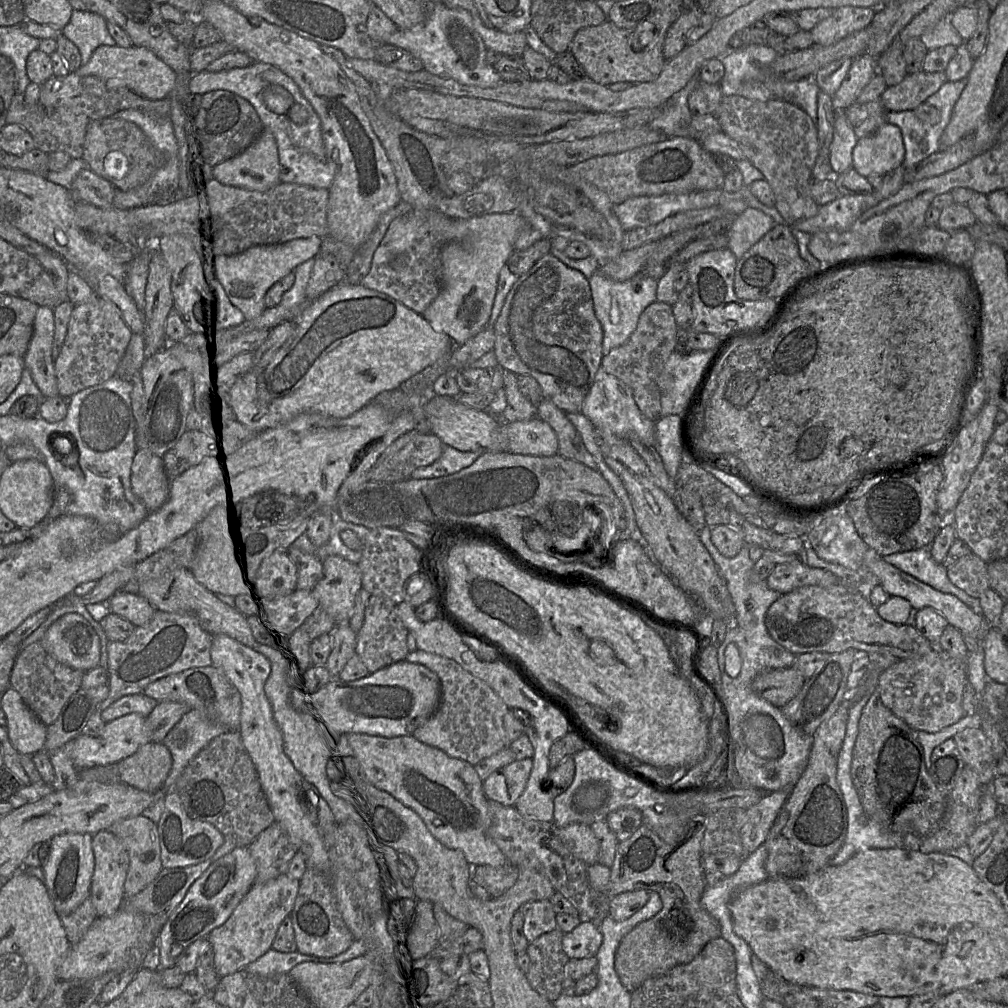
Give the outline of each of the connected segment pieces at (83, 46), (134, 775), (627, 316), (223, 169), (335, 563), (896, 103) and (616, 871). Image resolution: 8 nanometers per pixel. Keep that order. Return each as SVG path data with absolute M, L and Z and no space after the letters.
M73 9L70 21L62 30L79 50L81 65L86 64L100 46L116 45L107 29L107 21L99 14Z
M149 742L128 758L104 767L113 767L115 783L156 793L166 786L172 768L172 758L162 742Z
M598 270L589 278L594 313L603 330L603 356L623 345L635 331L641 313L656 302L657 283L658 279L641 272L623 282L614 281Z
M264 128L247 149L220 165L219 180L259 192L281 183L278 146L272 132Z
M329 555L323 561L323 576L314 586L313 593L337 622L349 620L358 592L362 588L362 575L357 564L342 556Z
M945 71L908 73L895 86L887 86L880 102L885 111L914 110L947 81Z
M695 815L688 824L684 840L671 845L642 824L616 847L605 893L613 897L621 892L645 889L657 892L663 903L656 915L623 936L615 952L614 969L630 993L647 979L661 976L677 965L690 963L709 941L721 937L719 922L701 904L706 887L701 850L706 825L706 815Z

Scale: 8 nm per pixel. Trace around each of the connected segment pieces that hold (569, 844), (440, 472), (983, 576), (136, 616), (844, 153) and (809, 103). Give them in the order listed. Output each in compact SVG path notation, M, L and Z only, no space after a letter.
M570 823L555 827L555 835L578 859L588 865L598 862L600 843L589 825Z
M444 446L442 455L432 464L417 468L411 473L413 479L429 479L457 473L472 465L481 452L462 451L450 446Z
M970 553L947 568L949 580L973 598L979 598L990 588L987 563Z
M125 590L115 593L108 600L108 606L112 613L125 618L134 627L146 625L155 612L145 598Z
M834 109L833 139L829 148L829 162L833 176L843 173L852 167L852 152L857 139L854 126L848 121L844 110Z
M749 45L741 49L727 52L721 59L724 65L724 76L720 85L723 95L739 95L748 99L777 99L792 103L805 111L817 127L817 100L820 88L814 78L802 78L786 81L778 78L772 68L772 62L779 53L768 45Z

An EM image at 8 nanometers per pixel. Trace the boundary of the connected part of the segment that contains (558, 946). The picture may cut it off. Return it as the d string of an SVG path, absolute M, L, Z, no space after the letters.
M556 927L530 942L526 949L530 959L527 979L539 994L551 1002L563 992L564 966L569 959L562 948L563 935L564 932Z

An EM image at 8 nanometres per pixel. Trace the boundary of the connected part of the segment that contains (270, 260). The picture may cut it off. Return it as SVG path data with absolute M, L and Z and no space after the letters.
M311 236L279 244L257 245L240 254L222 256L217 259L215 266L235 305L244 313L246 319L253 319L267 309L265 295L268 290L299 265L315 258L320 252L322 240L322 237Z

